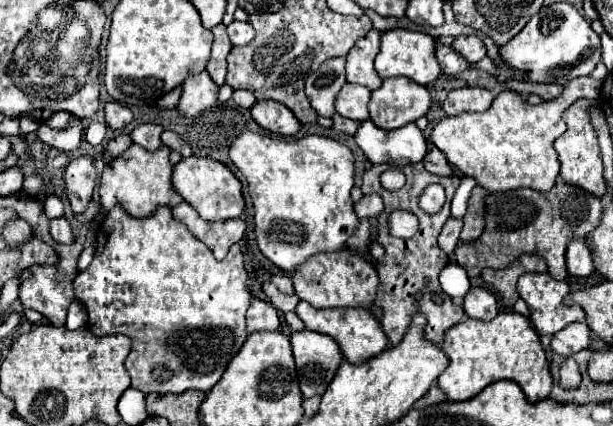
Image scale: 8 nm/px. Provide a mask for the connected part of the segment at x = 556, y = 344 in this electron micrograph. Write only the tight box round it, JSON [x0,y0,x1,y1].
[551,323,591,355]

